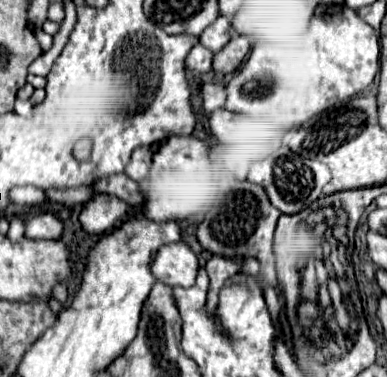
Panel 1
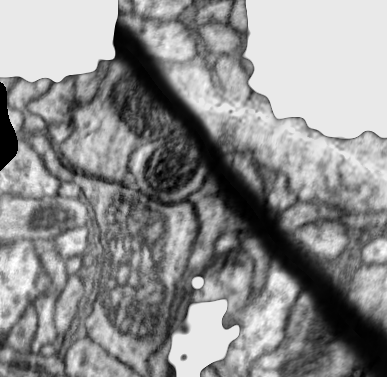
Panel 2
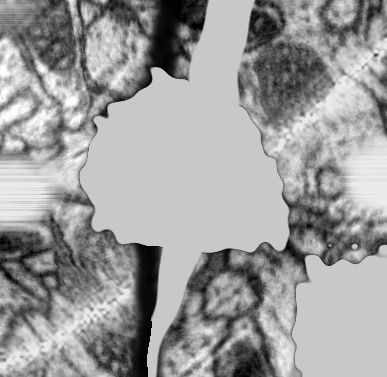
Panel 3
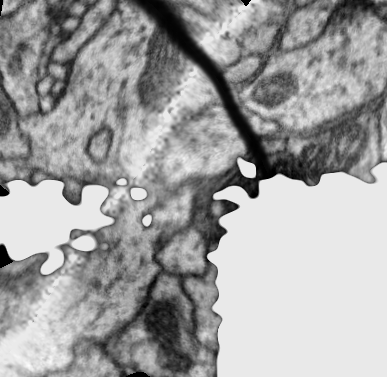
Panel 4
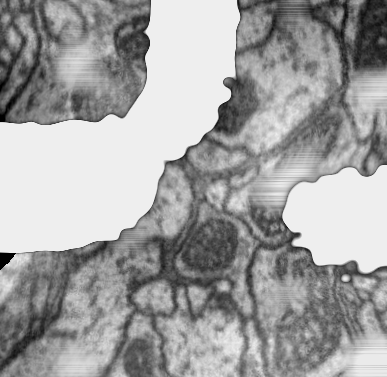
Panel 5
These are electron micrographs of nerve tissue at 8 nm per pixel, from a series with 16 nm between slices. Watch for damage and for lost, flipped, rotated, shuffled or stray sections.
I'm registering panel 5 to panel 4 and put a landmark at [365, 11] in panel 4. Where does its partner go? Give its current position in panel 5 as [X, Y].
[306, 16]

